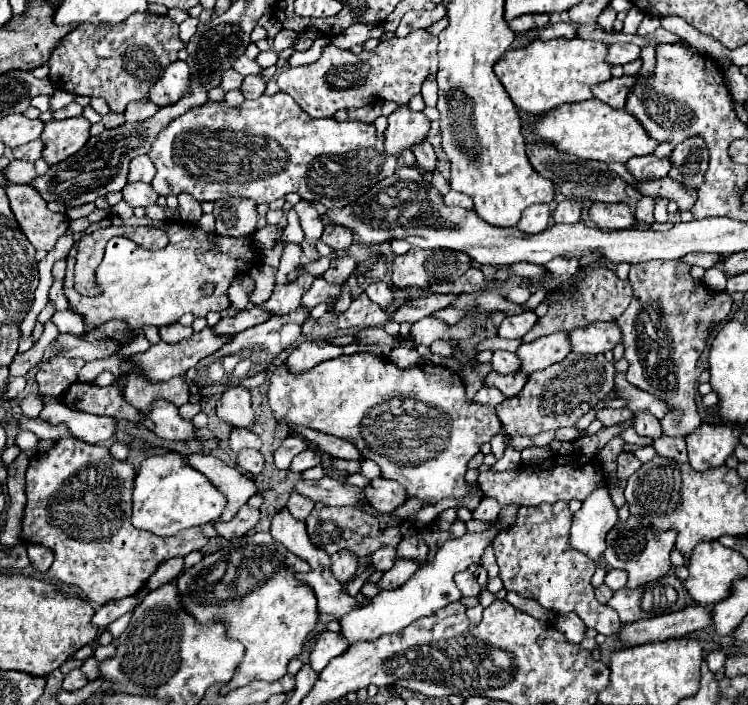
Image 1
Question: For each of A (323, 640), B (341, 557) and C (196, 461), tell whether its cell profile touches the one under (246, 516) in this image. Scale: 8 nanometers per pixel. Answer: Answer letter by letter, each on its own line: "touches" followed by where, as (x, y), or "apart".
A: apart
B: apart
C: touches (233, 516)

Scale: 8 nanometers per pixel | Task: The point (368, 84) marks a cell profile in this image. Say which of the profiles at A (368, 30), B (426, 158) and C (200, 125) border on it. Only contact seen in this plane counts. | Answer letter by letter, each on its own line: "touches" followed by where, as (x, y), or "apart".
A: touches (339, 46)
B: apart
C: touches (303, 109)

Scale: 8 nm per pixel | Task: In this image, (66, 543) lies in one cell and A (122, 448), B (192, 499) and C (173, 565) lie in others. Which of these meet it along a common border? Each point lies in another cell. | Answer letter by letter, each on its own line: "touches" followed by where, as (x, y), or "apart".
A: touches (113, 456)
B: touches (144, 529)
C: touches (160, 565)

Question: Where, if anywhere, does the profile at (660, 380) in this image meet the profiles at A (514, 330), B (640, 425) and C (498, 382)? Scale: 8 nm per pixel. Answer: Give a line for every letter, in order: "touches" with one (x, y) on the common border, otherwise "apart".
A: apart
B: touches (661, 425)
C: apart

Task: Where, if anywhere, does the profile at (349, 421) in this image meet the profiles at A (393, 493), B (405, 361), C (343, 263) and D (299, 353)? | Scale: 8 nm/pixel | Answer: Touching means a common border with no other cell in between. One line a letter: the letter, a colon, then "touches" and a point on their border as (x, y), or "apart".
A: touches (397, 483)
B: touches (400, 368)
C: apart
D: touches (311, 368)

